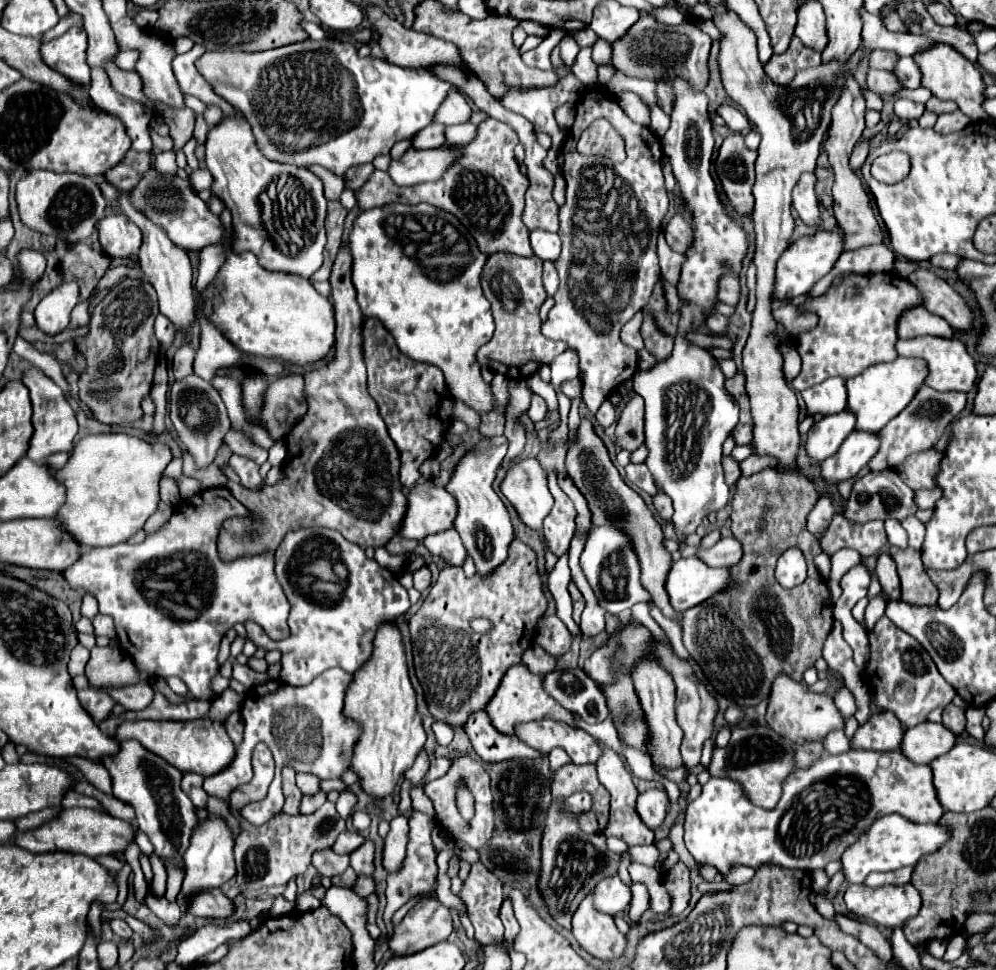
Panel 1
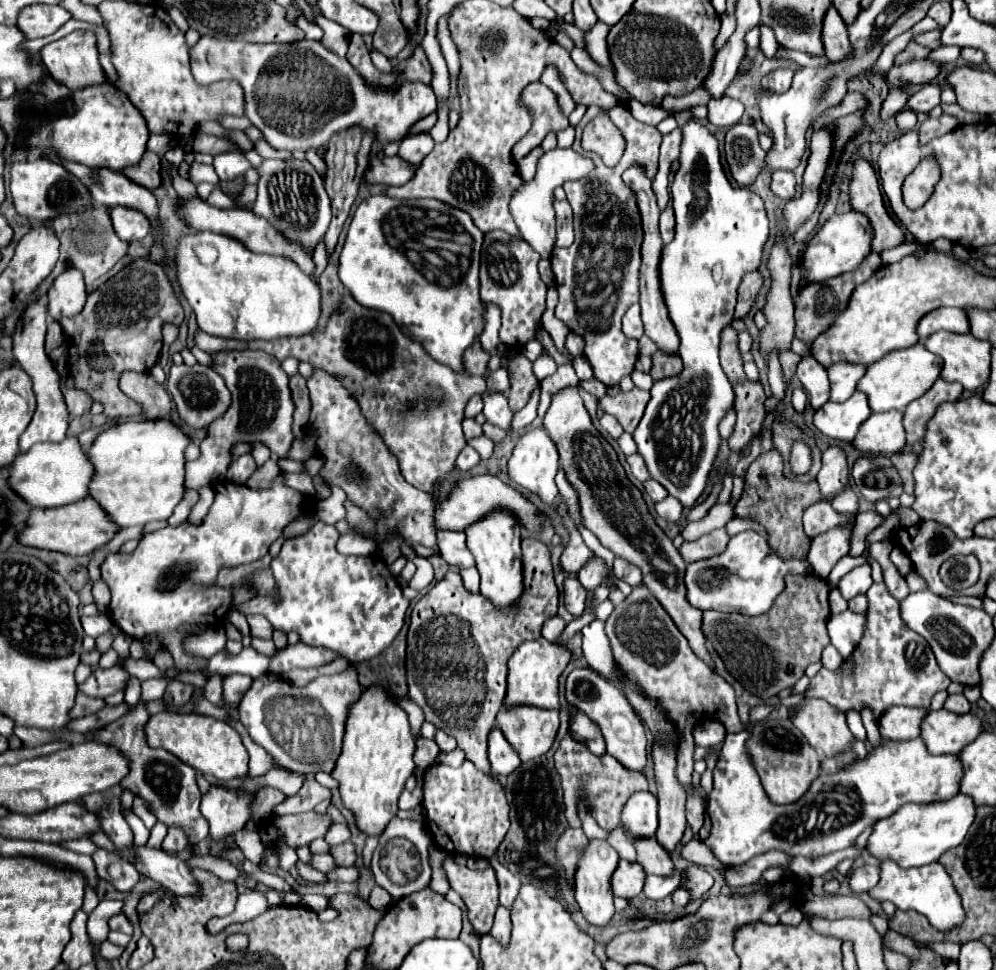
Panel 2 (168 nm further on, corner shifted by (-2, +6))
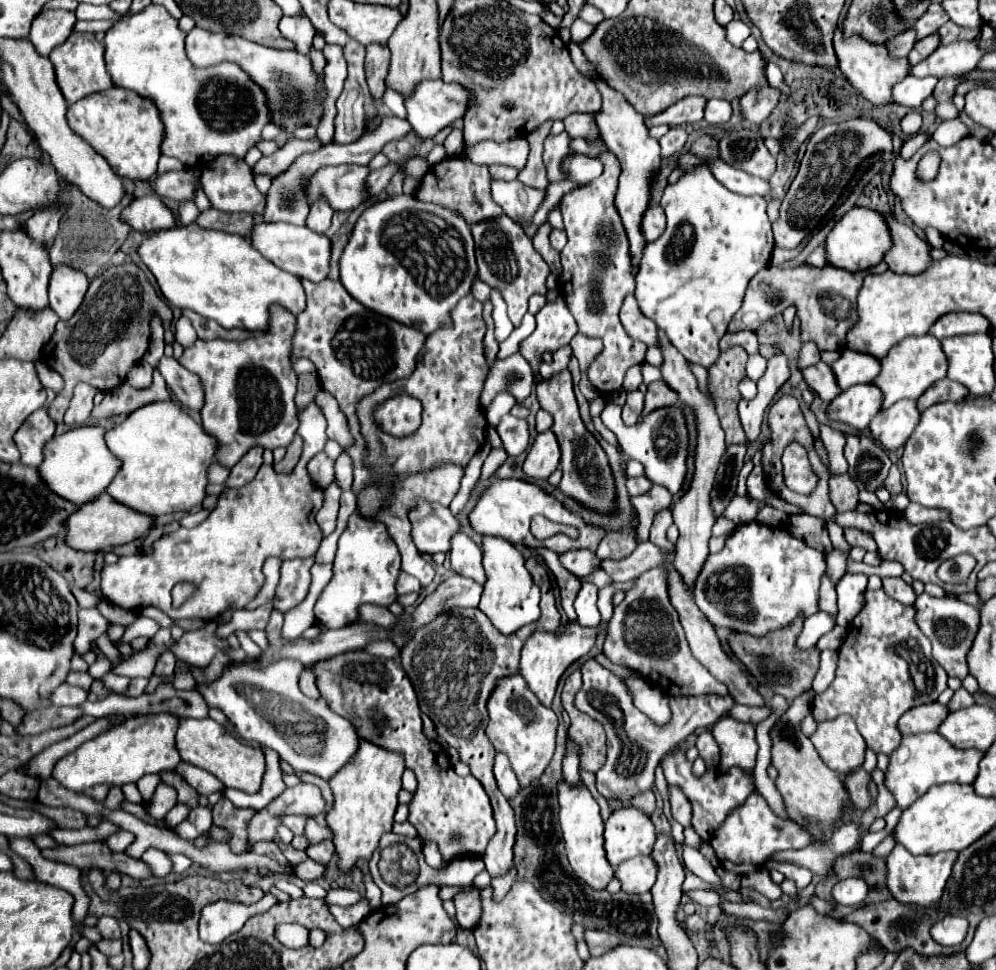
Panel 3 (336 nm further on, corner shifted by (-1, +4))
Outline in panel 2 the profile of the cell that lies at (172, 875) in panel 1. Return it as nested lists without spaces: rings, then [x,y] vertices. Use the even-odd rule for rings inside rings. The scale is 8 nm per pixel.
[[[178,828],[168,830],[168,836],[166,836],[164,842],[162,842],[162,850],[164,850],[168,856],[178,856],[182,850],[186,850],[186,846],[188,846],[188,838],[186,838],[186,834],[184,834],[182,830],[178,830]]]

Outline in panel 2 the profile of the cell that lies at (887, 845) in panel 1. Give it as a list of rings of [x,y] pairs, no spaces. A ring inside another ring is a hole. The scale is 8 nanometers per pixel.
[[[956,794],[946,802],[934,804],[904,804],[892,816],[874,824],[874,830],[868,838],[868,852],[878,860],[894,860],[902,868],[924,866],[936,862],[946,850],[956,848],[970,824],[974,822],[976,806],[970,796]]]

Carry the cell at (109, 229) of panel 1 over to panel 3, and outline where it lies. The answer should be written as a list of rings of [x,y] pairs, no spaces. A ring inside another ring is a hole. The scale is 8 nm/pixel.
[[[155,194],[135,198],[123,210],[123,222],[127,222],[133,230],[153,234],[163,228],[171,228],[177,224],[175,212]]]

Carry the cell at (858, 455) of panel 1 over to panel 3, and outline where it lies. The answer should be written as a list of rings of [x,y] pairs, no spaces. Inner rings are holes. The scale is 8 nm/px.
[[[899,400],[895,406],[879,410],[869,426],[871,436],[879,440],[887,450],[901,448],[919,424],[919,416],[921,414],[917,410],[917,402]]]

